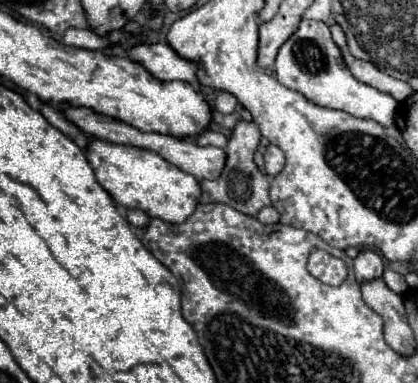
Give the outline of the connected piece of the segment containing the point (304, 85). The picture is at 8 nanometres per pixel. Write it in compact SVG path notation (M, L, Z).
M301 19L299 29L281 45L277 59L275 59L275 77L281 85L295 89L303 93L309 101L331 107L331 109L341 109L353 117L361 119L373 119L385 127L395 125L395 109L397 101L391 95L379 93L377 89L359 83L349 69L345 67L341 59L341 51L331 39L329 27L323 21L309 21Z

